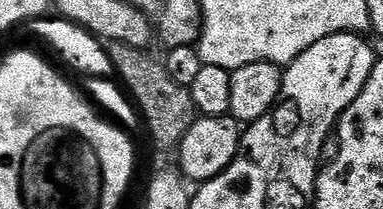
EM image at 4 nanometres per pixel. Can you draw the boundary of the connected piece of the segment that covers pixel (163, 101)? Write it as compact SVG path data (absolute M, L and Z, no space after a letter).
M105 39L101 43L109 54L112 69L125 80L134 98L139 101L154 146L172 151L195 120L190 89L177 86L169 78L166 65L147 56L149 54L144 49L131 47L117 39Z

